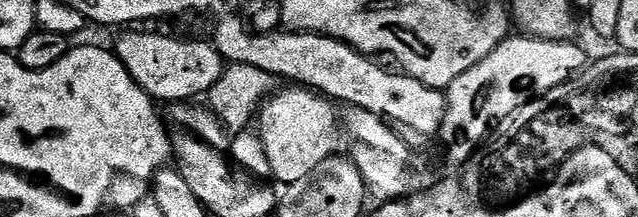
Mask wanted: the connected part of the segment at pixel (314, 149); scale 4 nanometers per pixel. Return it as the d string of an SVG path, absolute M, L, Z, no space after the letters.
M291 85L286 89L288 91L276 90L264 102L257 115L257 134L267 147L267 154L271 156L272 176L276 180L279 178L283 185L290 185L304 179L317 165L323 163L326 159L330 159L340 150L341 115L335 112L336 104L332 100L314 89L298 85Z

